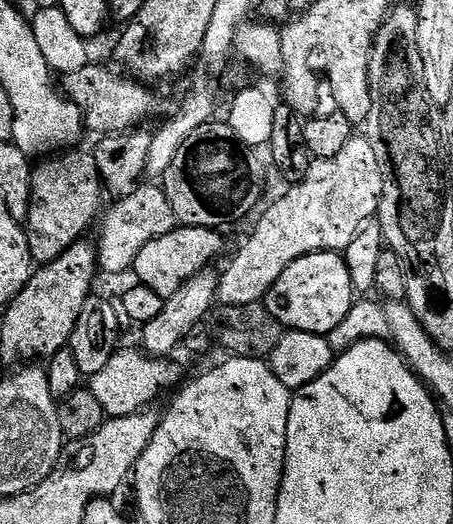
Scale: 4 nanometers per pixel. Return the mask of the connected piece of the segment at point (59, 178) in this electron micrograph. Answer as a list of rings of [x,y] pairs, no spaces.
[[[62,152],[47,157],[33,167],[30,212],[24,229],[30,245],[30,256],[35,263],[45,264],[56,260],[56,256],[79,241],[102,206],[104,183],[98,175],[93,153],[74,153],[78,152]]]

